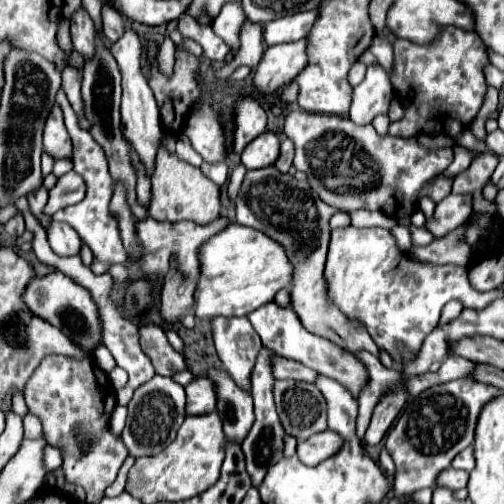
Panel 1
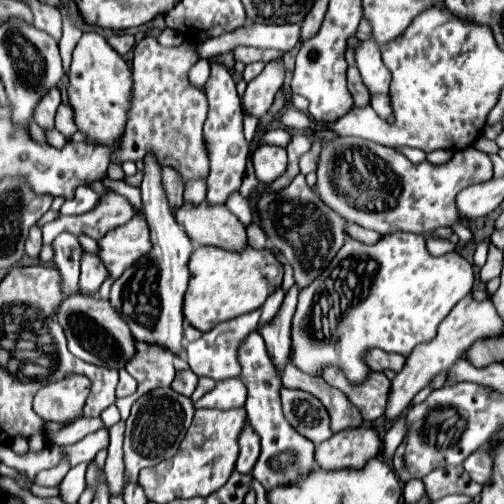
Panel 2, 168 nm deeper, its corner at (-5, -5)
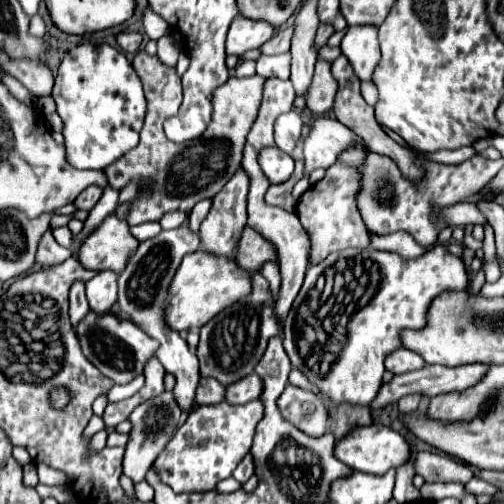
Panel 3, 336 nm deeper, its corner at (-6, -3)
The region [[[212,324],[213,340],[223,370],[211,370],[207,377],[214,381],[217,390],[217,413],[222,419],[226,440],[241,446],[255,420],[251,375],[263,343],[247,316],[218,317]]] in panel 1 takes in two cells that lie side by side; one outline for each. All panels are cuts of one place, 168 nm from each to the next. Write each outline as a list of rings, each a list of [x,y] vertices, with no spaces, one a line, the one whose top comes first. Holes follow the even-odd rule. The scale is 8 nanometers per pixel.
[[[247,316],[218,317],[212,320],[213,340],[223,370],[251,393],[251,375],[263,343]]]
[[[211,370],[207,377],[214,381],[217,390],[217,413],[222,419],[226,440],[241,446],[255,420],[251,393],[237,387],[225,370]]]

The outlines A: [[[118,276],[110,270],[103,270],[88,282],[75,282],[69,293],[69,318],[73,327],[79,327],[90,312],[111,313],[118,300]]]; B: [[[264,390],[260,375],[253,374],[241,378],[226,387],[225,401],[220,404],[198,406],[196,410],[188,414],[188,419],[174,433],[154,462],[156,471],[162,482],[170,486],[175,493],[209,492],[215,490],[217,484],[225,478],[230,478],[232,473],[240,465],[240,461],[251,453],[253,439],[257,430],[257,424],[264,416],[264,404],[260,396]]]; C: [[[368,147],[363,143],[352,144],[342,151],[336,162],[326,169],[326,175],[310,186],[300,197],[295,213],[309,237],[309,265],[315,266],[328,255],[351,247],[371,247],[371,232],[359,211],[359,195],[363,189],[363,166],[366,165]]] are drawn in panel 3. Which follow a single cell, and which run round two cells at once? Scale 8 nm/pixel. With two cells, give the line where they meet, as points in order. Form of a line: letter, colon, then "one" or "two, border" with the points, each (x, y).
A: two, border (85, 283), (85, 295), (91, 311)
B: two, border (258, 399), (236, 404), (225, 401)
C: one

